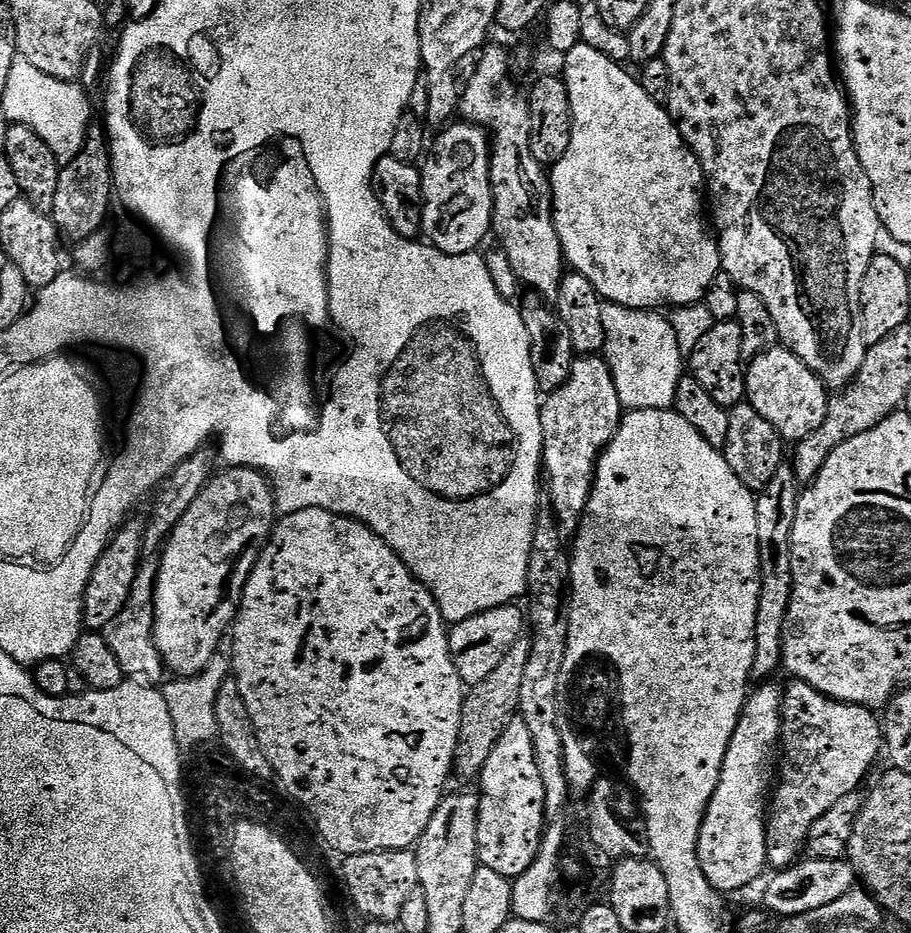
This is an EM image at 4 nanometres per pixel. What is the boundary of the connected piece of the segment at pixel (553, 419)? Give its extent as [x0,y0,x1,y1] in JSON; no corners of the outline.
[540,354,622,534]

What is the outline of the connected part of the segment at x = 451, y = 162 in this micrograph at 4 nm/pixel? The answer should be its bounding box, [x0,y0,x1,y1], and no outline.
[420,122,492,255]

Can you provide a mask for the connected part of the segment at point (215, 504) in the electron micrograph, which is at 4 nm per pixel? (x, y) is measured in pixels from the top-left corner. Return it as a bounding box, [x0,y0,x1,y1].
[154,467,278,677]

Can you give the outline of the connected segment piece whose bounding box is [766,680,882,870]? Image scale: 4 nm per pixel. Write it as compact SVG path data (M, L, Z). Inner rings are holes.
M792 680L789 685L782 692L782 759L778 764L778 783L766 812L767 867L772 870L790 868L801 859L808 843L808 831L814 826L814 822L818 822L818 818L822 818L822 814L826 814L826 810L830 810L834 802L857 791L864 775L871 770L872 763L882 756L882 724L873 709L831 700L826 694L814 690L814 686L801 680Z

